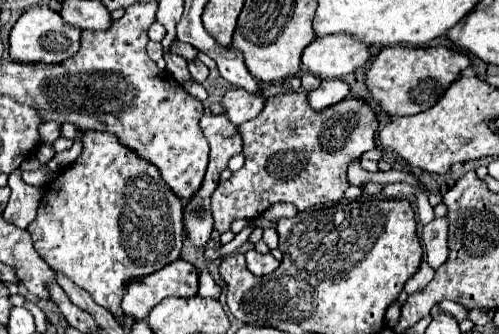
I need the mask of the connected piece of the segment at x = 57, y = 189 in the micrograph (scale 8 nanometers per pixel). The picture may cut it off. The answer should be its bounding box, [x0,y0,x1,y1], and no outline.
[28,132,184,318]

